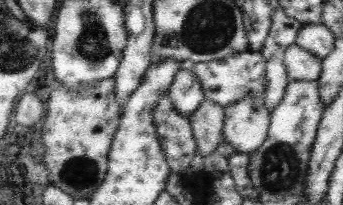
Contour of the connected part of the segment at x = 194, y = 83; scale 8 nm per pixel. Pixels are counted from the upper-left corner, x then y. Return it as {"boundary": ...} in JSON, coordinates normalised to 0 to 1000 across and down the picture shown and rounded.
{"boundary":[[[545,312],[513,351],[487,459],[507,507],[507,532],[542,571],[554,566],[598,478],[583,395]]]}

